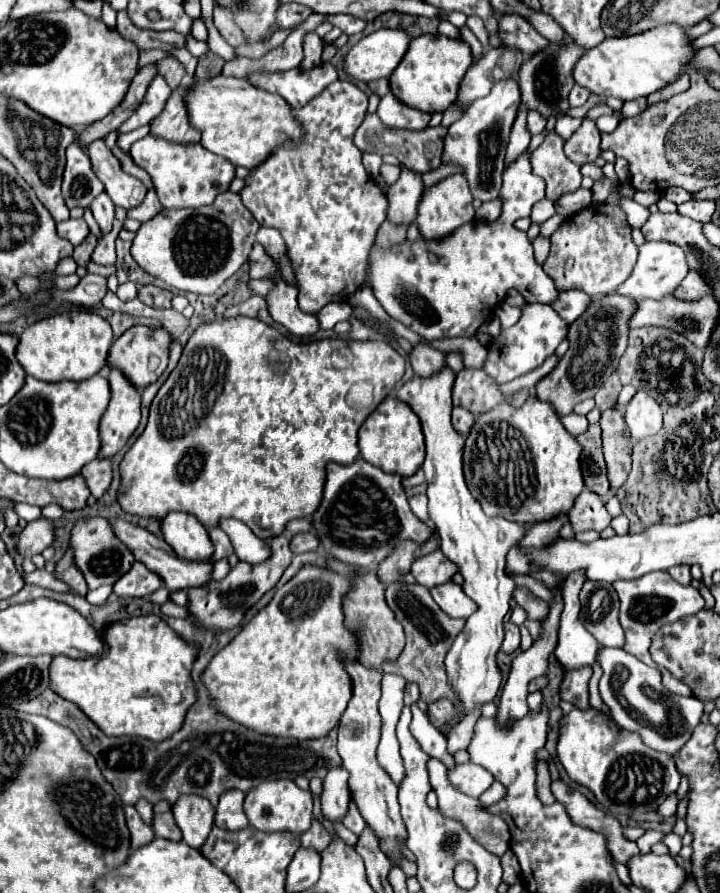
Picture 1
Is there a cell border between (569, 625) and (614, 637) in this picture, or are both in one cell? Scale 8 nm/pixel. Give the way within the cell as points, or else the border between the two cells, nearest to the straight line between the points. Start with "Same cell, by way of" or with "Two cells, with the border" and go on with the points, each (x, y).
Two cells, with the border (587, 580), (579, 594), (581, 603), (579, 620), (596, 638), (599, 646)

